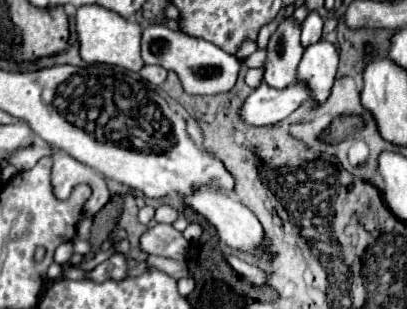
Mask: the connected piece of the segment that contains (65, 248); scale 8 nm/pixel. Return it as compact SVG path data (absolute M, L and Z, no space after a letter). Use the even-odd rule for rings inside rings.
M63 242L54 253L54 262L63 266L69 262L73 253L73 244L71 242Z

